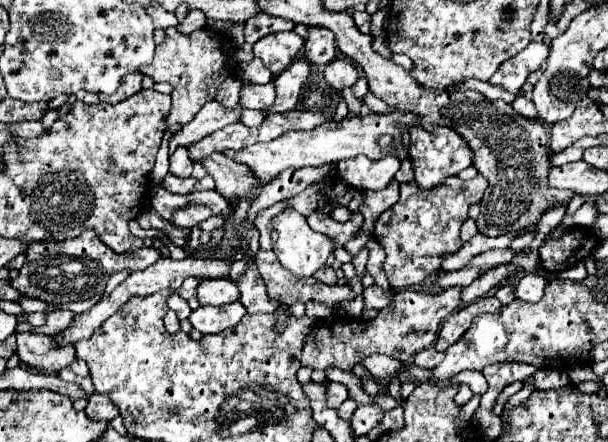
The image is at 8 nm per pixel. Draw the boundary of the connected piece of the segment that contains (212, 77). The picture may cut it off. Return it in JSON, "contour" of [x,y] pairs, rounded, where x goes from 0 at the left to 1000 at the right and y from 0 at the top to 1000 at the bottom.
{"contour":[[[278,70],[278,88],[258,102],[252,143],[232,147],[232,165],[248,174],[252,183],[275,183],[285,192],[285,247],[275,265],[275,278],[311,278],[324,251],[340,233],[354,224],[357,197],[373,179],[377,161],[387,161],[390,138],[383,129],[383,102],[380,88],[370,75],[340,75],[340,70],[321,70],[314,79],[298,79],[294,70]]]}

